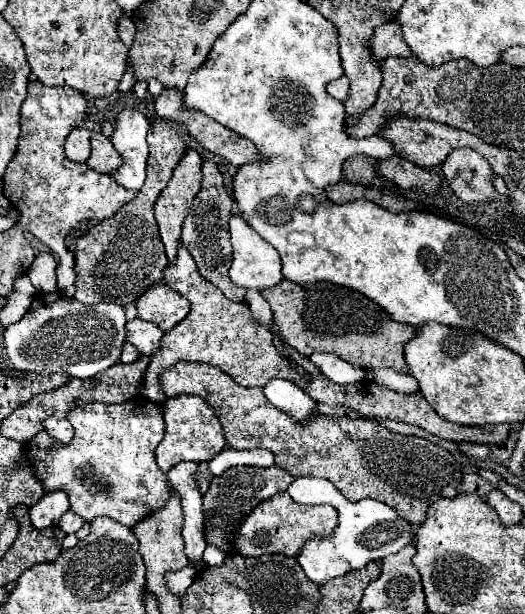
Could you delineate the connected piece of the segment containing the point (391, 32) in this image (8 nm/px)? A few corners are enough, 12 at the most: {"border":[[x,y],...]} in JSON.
{"border":[[397,22],[375,28],[369,52],[375,62],[411,56]]}

